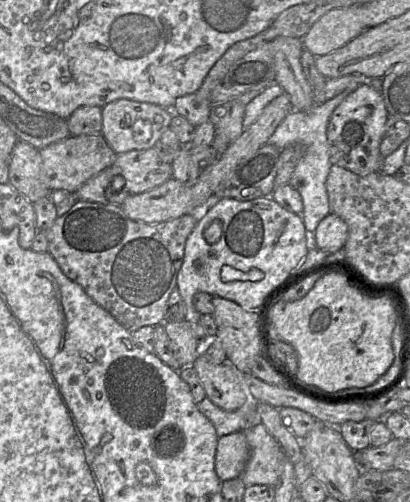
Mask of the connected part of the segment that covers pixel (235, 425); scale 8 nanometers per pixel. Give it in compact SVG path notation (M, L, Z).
M208 397L198 404L198 408L213 424L218 437L249 428L242 410L225 411L215 405Z

